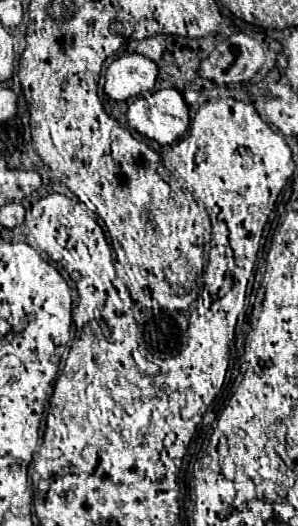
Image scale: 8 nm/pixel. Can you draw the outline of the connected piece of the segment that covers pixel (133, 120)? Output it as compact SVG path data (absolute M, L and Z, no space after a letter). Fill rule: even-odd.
M165 88L131 102L127 110L127 124L149 140L171 144L187 132L189 110L177 90Z

